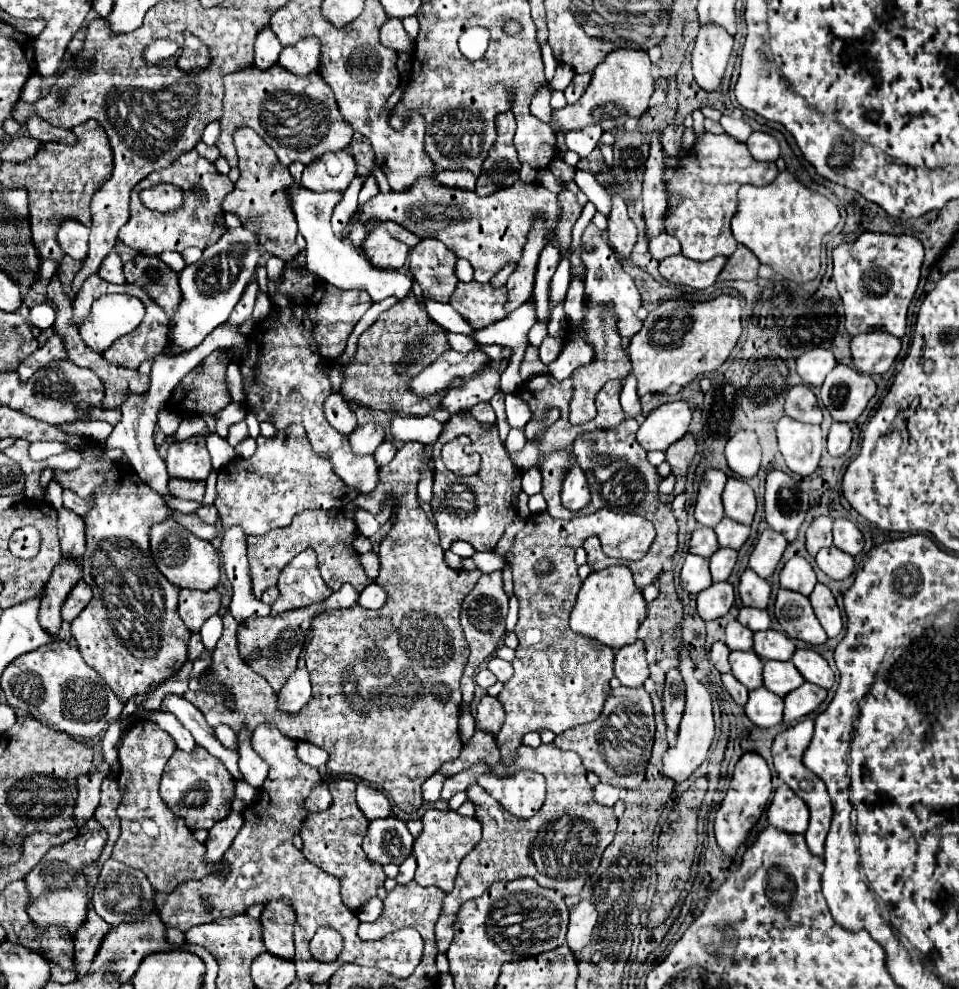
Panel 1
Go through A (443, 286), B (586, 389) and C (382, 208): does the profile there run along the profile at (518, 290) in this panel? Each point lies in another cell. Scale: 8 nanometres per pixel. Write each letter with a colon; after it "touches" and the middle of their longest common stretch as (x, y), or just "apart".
A: apart
B: apart
C: touches (527, 238)

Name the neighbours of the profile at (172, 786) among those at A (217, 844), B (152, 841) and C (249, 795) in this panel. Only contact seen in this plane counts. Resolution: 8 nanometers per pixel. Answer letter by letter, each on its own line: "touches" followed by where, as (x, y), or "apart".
A: touches (220, 820)
B: touches (165, 802)
C: touches (234, 788)

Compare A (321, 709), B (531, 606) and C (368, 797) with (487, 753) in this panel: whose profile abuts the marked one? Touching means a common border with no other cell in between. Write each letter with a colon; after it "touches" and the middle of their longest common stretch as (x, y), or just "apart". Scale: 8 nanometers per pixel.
A: touches (451, 760)
B: touches (498, 748)
C: apart

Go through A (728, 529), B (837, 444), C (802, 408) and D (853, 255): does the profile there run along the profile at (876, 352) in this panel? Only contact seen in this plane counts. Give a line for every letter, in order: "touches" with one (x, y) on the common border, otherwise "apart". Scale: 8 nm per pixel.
A: apart
B: apart
C: apart
D: touches (877, 330)

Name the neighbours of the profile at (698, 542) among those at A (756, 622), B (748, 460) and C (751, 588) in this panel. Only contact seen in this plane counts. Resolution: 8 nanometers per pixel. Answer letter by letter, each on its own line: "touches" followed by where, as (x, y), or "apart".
A: apart
B: apart
C: apart

